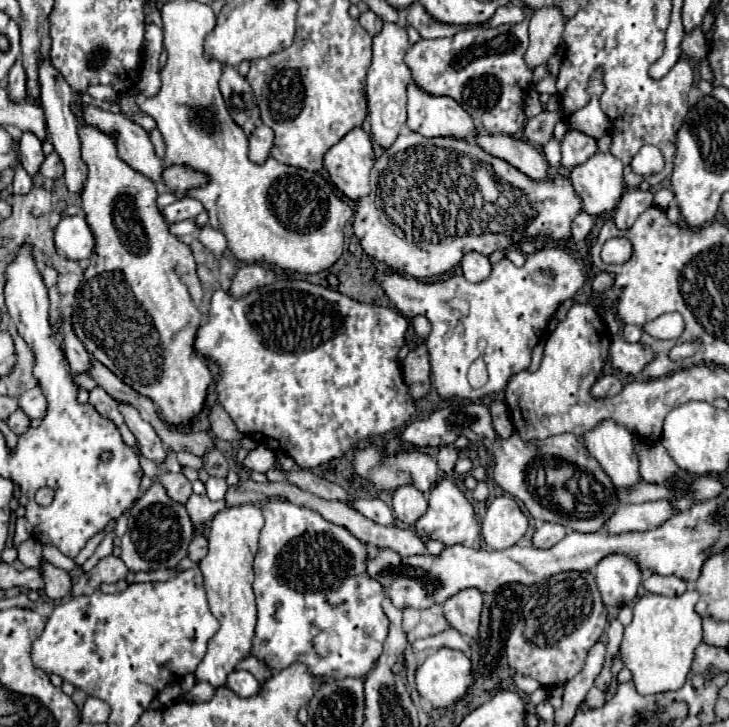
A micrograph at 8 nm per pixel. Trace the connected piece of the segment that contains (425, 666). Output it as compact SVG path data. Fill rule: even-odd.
M441 648L417 668L417 690L435 708L451 708L473 684L471 660L451 648Z

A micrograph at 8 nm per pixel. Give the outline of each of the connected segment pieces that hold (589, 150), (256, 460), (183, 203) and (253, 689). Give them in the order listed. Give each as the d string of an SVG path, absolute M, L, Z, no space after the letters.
M569 130L561 142L561 152L563 152L561 166L571 170L575 168L575 164L583 164L583 160L589 160L597 152L597 142L595 138L589 138L583 132Z
M257 446L255 450L251 450L249 452L249 456L245 458L245 468L249 468L249 470L255 470L255 472L267 472L267 470L271 470L273 466L275 466L275 452L271 450L271 448L267 448L267 446Z
M181 198L173 204L169 204L167 208L163 208L163 216L169 224L185 222L189 218L197 218L201 212L203 212L203 204L195 198Z
M235 670L227 676L227 688L231 688L239 698L249 698L249 696L255 696L261 688L259 680L251 674L251 672L245 672L245 670Z

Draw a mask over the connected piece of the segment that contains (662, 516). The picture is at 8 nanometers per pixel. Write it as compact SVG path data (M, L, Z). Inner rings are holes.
M671 500L627 504L627 506L617 508L617 512L609 518L603 530L613 532L613 534L655 530L659 528L659 524L669 520L673 514L675 514L675 506L671 504Z

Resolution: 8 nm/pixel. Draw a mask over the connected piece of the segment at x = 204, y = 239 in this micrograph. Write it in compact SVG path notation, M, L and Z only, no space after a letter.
M209 224L199 228L197 238L199 238L201 244L203 244L205 248L209 248L215 256L221 256L221 254L227 250L227 240L225 240L225 236L223 236L219 230L211 228Z

